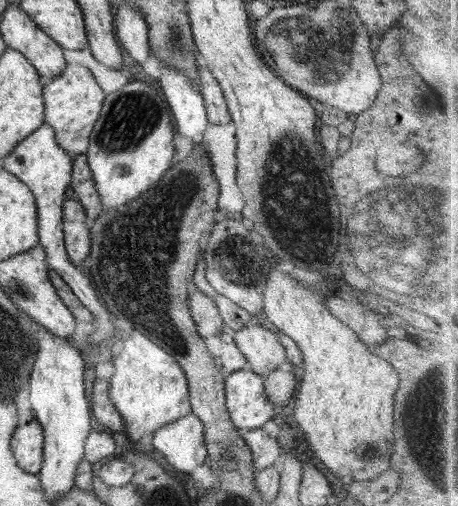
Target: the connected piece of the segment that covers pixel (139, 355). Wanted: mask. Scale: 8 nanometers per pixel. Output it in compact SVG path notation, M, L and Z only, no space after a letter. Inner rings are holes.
M141 333L129 336L123 350L114 361L115 374L109 381L109 398L121 417L126 438L139 441L145 432L159 428L192 412L188 393L188 380L175 357L160 348Z

